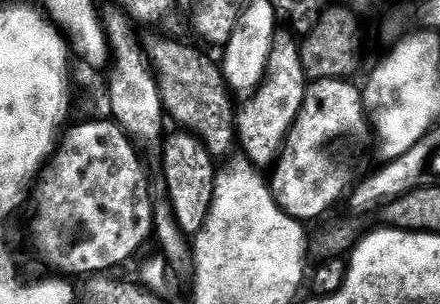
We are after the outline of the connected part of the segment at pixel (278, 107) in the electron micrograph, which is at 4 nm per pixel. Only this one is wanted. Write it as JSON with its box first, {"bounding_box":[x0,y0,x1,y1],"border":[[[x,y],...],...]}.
{"bounding_box":[234,32,308,167],"border":[[[281,32],[275,36],[263,81],[243,98],[244,105],[239,113],[238,110],[236,113],[238,121],[234,123],[234,129],[236,125],[243,149],[241,152],[256,167],[263,167],[262,165],[268,162],[271,164],[281,152],[289,136],[288,131],[291,132],[295,126],[308,86],[308,78],[302,67],[299,44],[291,32],[284,32],[286,33]]]}

